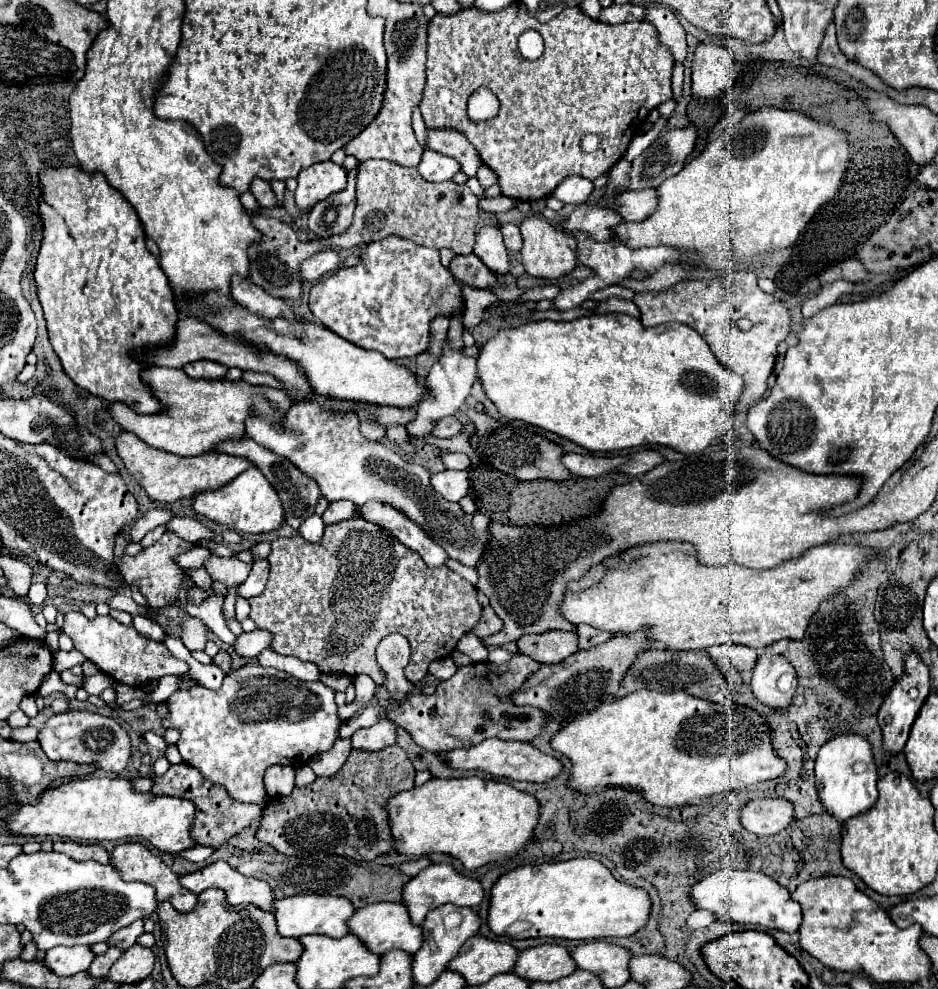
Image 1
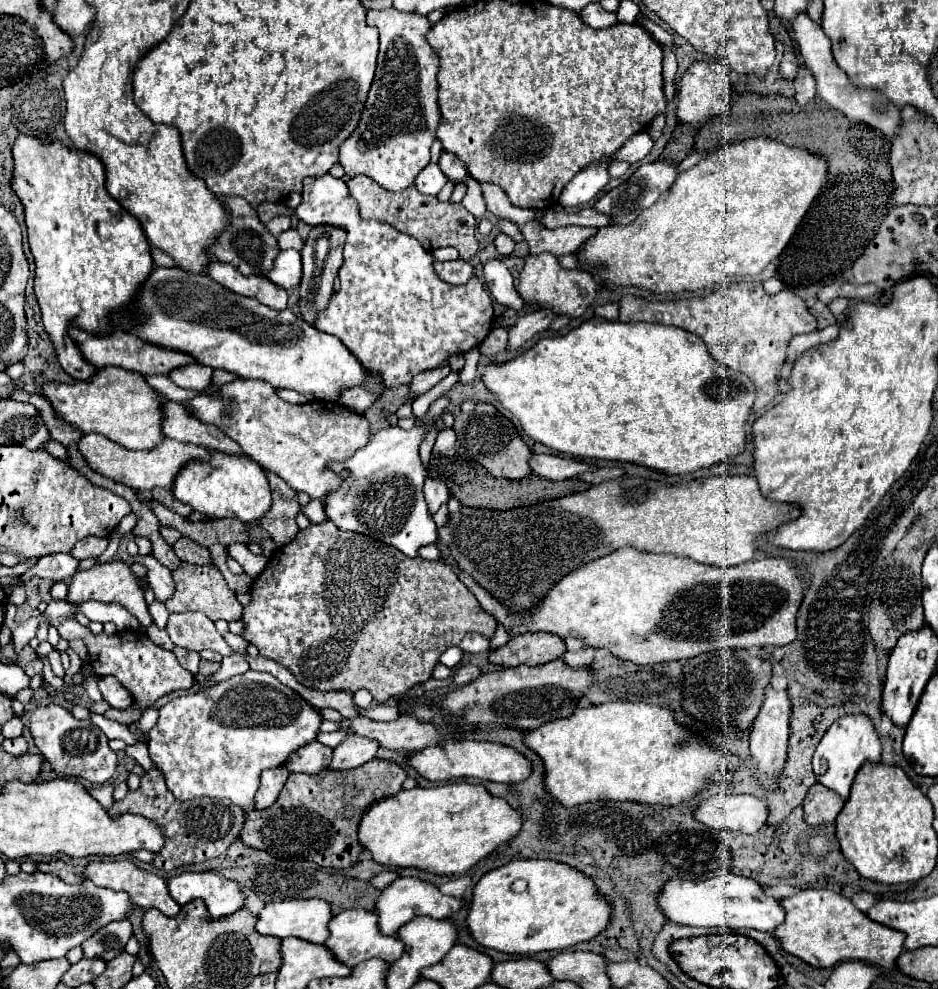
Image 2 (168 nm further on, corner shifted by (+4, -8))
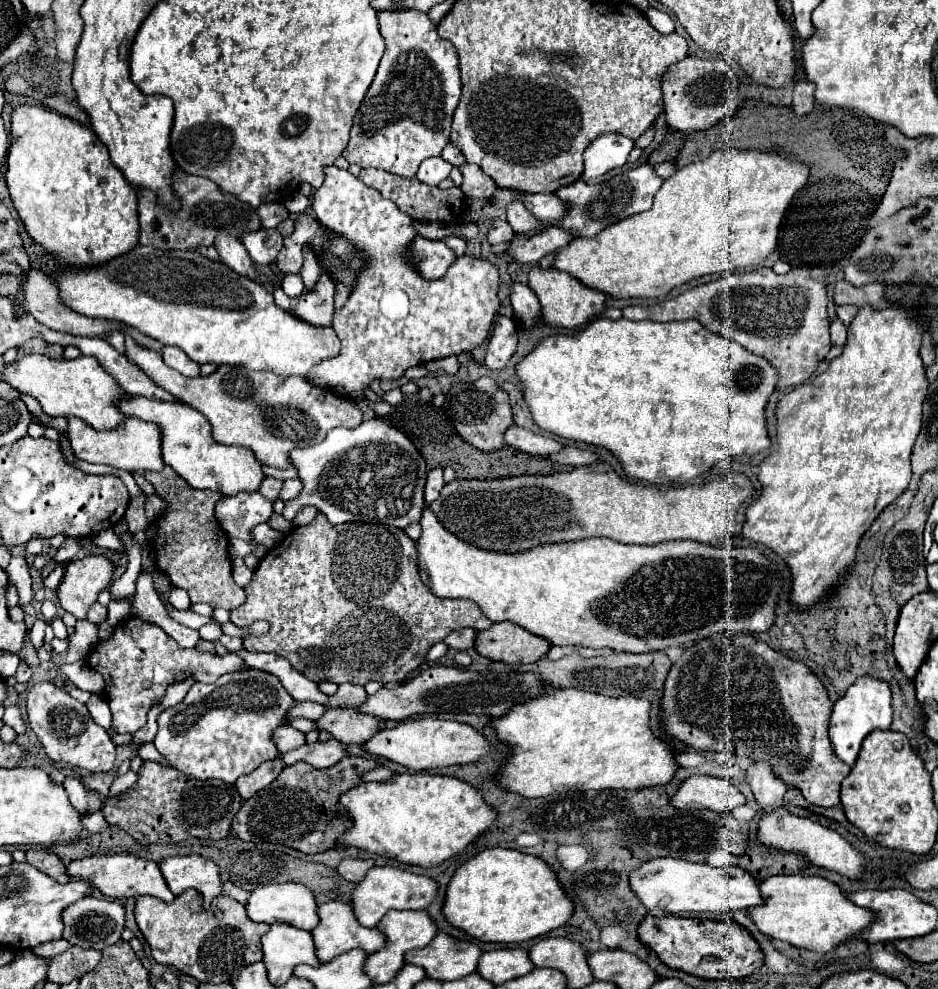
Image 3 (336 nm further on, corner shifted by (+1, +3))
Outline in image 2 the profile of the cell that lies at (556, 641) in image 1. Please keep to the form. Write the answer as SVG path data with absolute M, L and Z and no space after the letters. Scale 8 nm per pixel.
M620 548L562 576L552 584L552 588L540 598L534 608L512 612L508 606L504 606L502 600L496 600L464 570L458 570L458 566L452 566L452 570L460 582L476 596L480 608L492 614L494 620L504 626L510 636L514 636L504 646L488 652L488 662L500 666L538 666L552 662L566 652L566 644L560 638L568 636L580 638L586 646L592 648L608 648L616 658L642 666L668 660L688 660L716 648L786 646L796 638L796 612L808 584L802 568L784 558L760 558L738 566L706 566L674 554L652 554L640 552L636 548Z

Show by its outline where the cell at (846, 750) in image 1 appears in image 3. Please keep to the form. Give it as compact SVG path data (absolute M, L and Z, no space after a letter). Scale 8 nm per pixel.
M859 677L847 693L835 703L831 719L829 719L829 743L835 755L849 767L855 765L863 739L873 731L887 731L891 725L891 691L885 681L873 677Z

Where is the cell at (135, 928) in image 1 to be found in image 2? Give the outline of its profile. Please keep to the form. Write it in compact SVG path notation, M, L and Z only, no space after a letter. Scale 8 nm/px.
M118 920L110 922L108 926L96 930L88 940L82 944L84 958L102 958L102 960L112 960L120 952L124 952L124 946L128 938L132 936L132 924L128 920Z

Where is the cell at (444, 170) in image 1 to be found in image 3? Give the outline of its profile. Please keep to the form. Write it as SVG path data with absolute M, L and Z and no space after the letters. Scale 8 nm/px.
M431 157L419 165L417 179L427 185L439 185L443 179L447 179L451 175L451 169L453 169L451 163L443 161L441 157Z

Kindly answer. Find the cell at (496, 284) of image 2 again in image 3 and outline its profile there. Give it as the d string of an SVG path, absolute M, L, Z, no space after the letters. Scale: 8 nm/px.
M511 281L509 289L511 289L511 305L513 305L513 311L517 315L517 321L523 327L533 327L535 317L541 315L541 305L539 305L537 295L523 283Z

